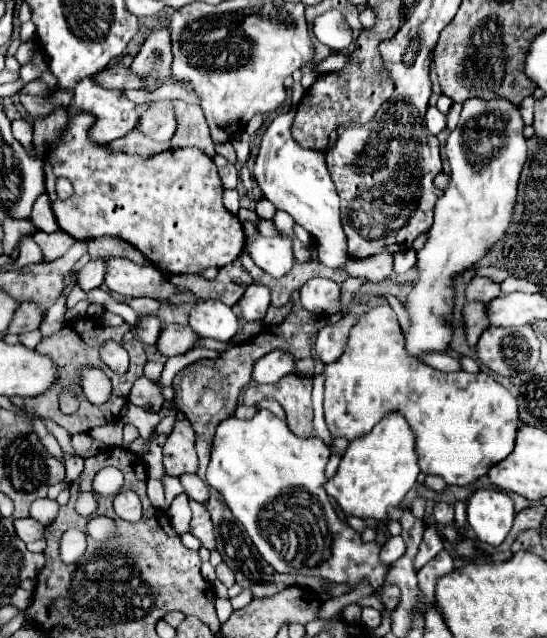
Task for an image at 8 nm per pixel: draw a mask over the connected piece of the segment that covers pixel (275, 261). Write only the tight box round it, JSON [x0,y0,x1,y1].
[246,236,294,278]

